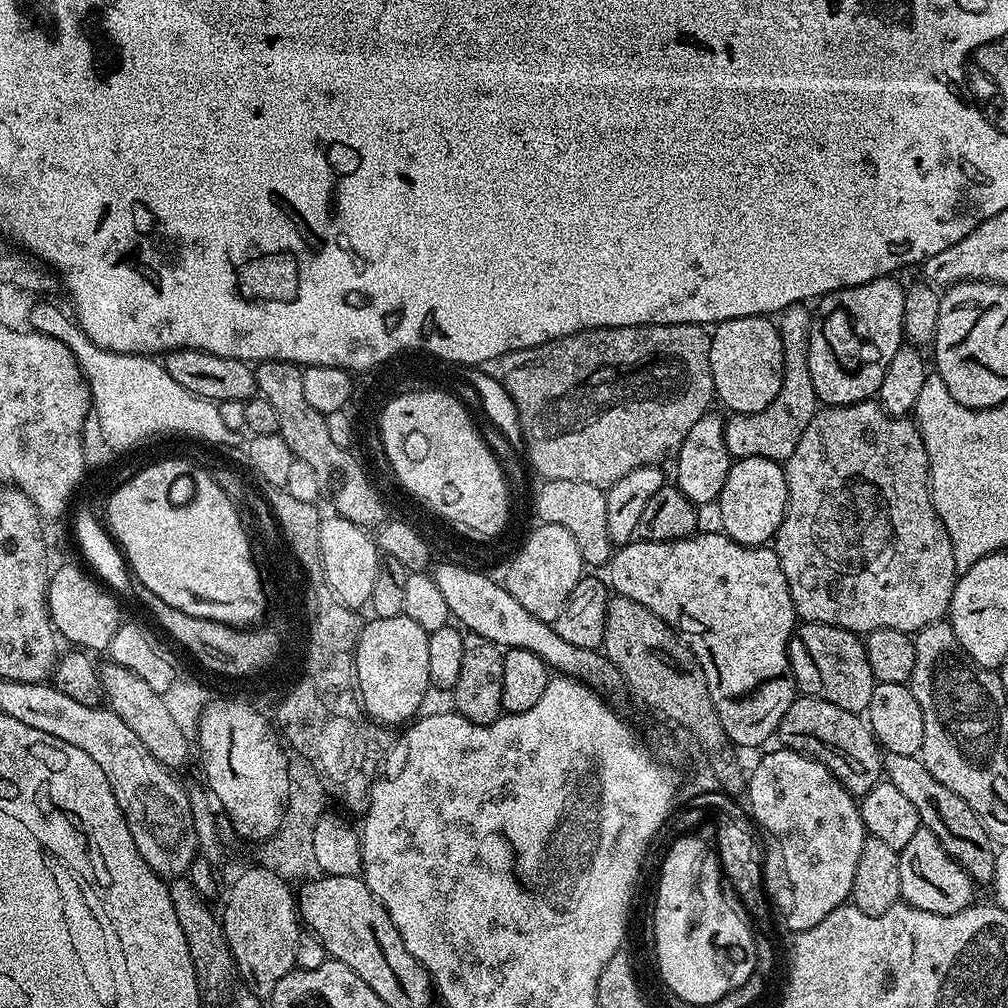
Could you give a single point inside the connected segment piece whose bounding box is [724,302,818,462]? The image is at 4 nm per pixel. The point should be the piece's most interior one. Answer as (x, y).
(772, 433)

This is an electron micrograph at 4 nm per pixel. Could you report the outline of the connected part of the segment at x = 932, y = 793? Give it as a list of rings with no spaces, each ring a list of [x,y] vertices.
[[[887,754],[882,760],[882,772],[887,783],[898,786],[898,791],[914,805],[914,810],[918,810],[921,825],[930,829],[940,839],[940,845],[956,861],[964,865],[964,869],[968,871],[973,881],[986,880],[988,882],[993,879],[996,852],[992,837],[988,835],[988,831],[982,826],[974,810],[970,810],[970,806],[966,806],[966,802],[962,802],[962,798],[958,798],[954,790],[942,786],[942,782],[938,782],[938,778],[934,778],[934,774],[926,770],[924,761],[919,756]]]

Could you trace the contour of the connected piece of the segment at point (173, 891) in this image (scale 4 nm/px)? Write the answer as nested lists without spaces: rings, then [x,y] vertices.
[[[173,879],[168,884],[168,900],[174,902],[174,914],[178,914],[178,926],[182,926],[184,947],[190,950],[192,975],[200,987],[200,995],[205,1001],[216,1000],[227,990],[232,976],[234,980],[232,952],[228,949],[221,921],[212,917],[209,901],[192,885],[191,879]]]

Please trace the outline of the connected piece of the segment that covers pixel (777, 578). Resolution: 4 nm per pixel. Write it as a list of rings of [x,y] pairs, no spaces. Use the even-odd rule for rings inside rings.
[[[697,531],[695,534],[686,536],[682,540],[641,540],[633,539],[631,542],[617,547],[610,557],[607,565],[607,579],[610,581],[610,588],[615,595],[625,596],[642,606],[649,608],[658,618],[662,618],[668,627],[675,630],[677,636],[683,639],[684,645],[695,654],[696,660],[702,666],[706,686],[710,690],[710,698],[714,702],[714,710],[720,719],[720,725],[726,730],[729,741],[733,745],[744,748],[756,748],[769,739],[773,739],[774,733],[780,726],[782,714],[798,695],[798,685],[794,679],[792,665],[788,659],[788,642],[793,639],[794,629],[798,624],[796,607],[790,594],[790,586],[786,582],[786,574],[782,574],[782,566],[775,551],[768,546],[745,546],[735,544],[731,538],[724,535],[723,531],[716,532]]]

